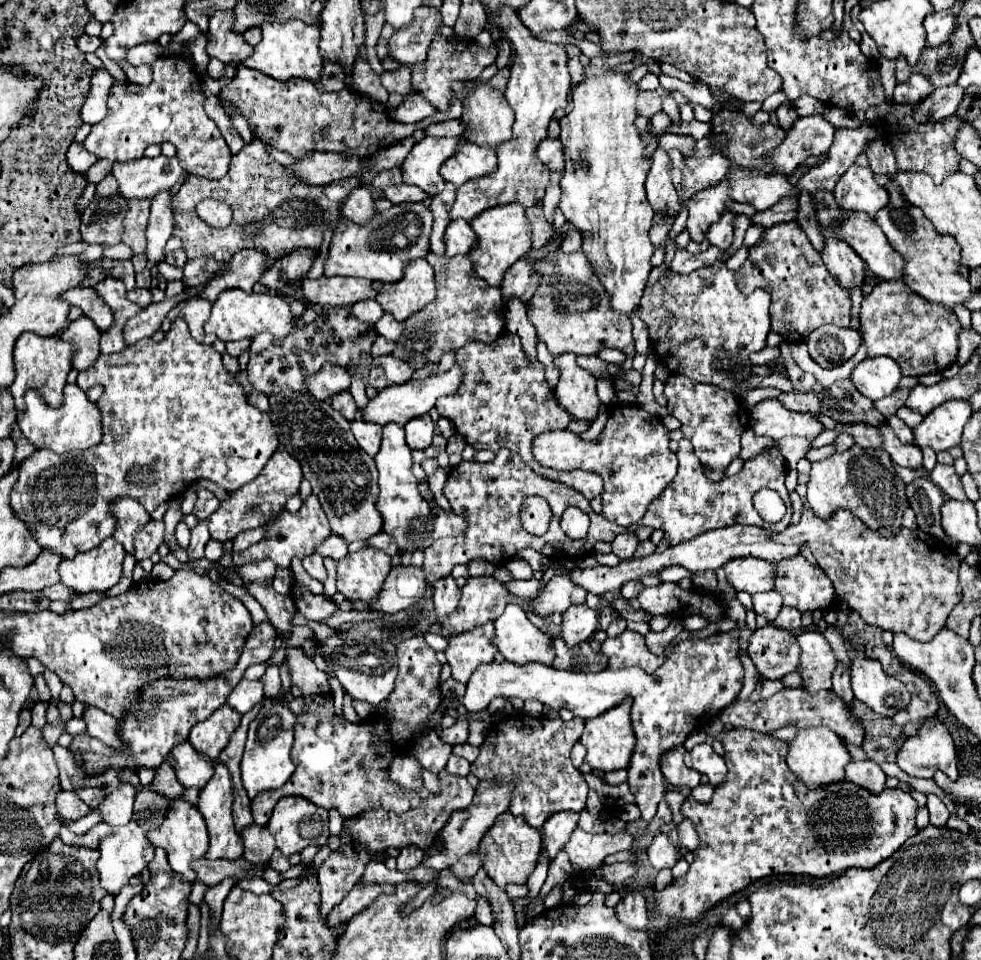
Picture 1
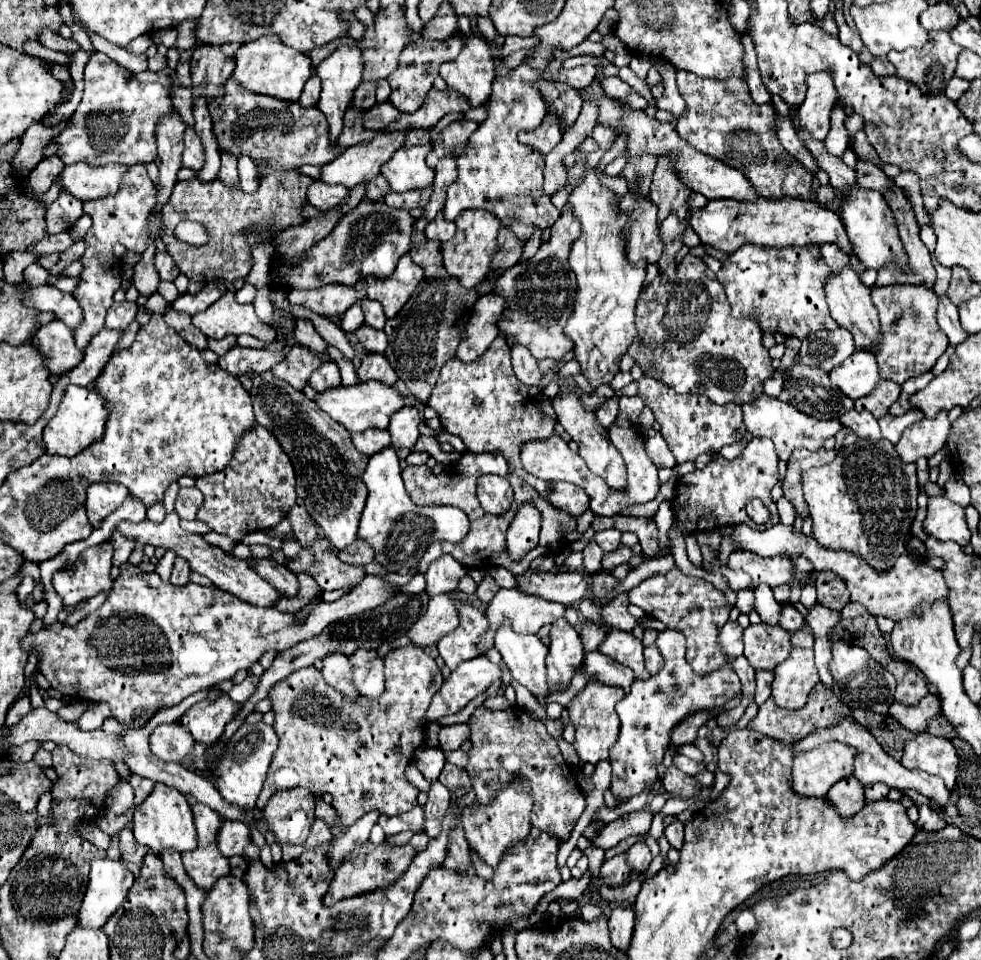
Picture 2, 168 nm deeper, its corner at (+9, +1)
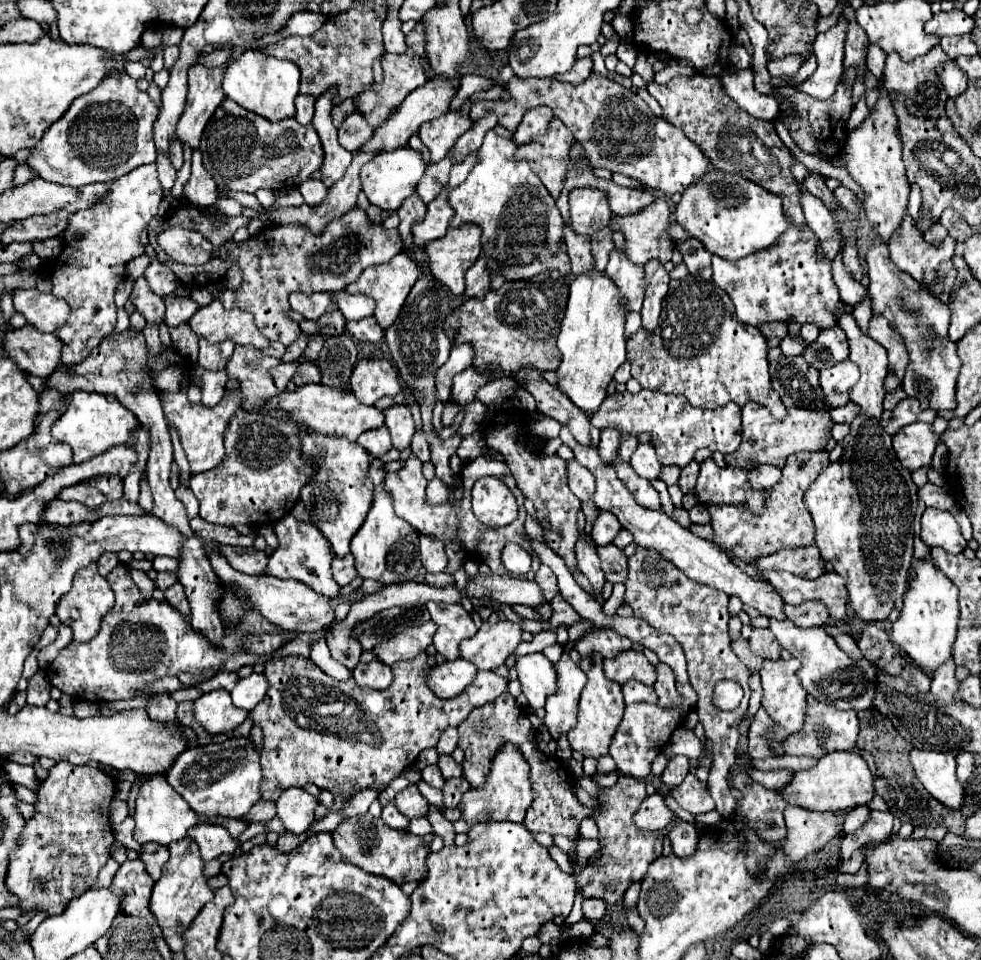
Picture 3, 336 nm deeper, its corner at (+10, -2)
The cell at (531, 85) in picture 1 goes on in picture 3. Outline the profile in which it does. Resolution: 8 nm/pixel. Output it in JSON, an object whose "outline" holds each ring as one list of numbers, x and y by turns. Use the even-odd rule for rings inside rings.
{"outline":[[488,131,488,133,486,133,484,143,482,143,482,147,480,147,478,153,476,153,476,165,474,165,472,171,468,173,466,181,464,181,462,185,458,185,458,187,448,195,448,203,450,203,450,207,456,211,454,219,450,221,450,227,458,227,458,225,462,225,462,223,476,223,476,225,480,225,482,231,484,231,484,237,482,237,482,255,484,255,486,259,490,259,490,269,492,269,492,273,500,273,500,275,504,275,508,281,510,281,510,279,512,279,512,281,514,281,514,279,530,279,530,277,540,275,540,273,544,273,544,271,548,271,548,269,558,269,562,275,568,275,568,273,570,273,570,259,568,259,566,253,558,251,558,241,562,239,562,223,564,223,564,219,562,219,560,211,556,209,554,197,546,191,546,187,544,187,544,183,540,181,540,177,530,169,530,163,524,161,524,159,516,159,516,157,514,157,516,149,518,149,518,145,516,145,512,139,500,137,496,131]]}

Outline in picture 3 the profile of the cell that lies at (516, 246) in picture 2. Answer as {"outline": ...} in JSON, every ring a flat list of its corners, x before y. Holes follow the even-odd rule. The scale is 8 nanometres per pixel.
{"outline":[[480,257,470,271,466,273,466,295,468,297,484,297,490,289,490,275,488,275,488,261]]}

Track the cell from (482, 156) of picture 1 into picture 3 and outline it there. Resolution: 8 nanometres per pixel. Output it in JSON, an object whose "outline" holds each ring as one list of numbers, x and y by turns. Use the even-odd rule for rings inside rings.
{"outline":[[452,111,422,125,418,135,430,151,430,161,438,163,440,159,444,159,446,149,450,149,450,145,454,145,454,141,470,127,472,127,472,121,468,117,462,117,458,111]]}

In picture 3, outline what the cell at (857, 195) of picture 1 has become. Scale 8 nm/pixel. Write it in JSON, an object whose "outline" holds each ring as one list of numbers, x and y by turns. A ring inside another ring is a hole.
{"outline":[[872,241,866,251,868,265,868,293,872,297,874,313,884,315,894,327,900,329,906,349,910,353,910,365,906,369,906,377,902,381,902,389,916,397,922,409,954,409,954,385,960,369,960,359,956,355,956,343,948,339,948,323,950,309,938,297,934,297,922,283,918,283,912,275,900,271,890,259,888,245,880,241]]}

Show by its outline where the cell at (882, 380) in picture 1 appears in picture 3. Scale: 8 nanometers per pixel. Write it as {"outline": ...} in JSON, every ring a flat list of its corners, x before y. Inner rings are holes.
{"outline":[[850,359,834,365,834,369,822,369,820,385,826,393,826,401,830,401,832,407,846,405,850,401,850,389,858,383,858,377,858,365,854,365]]}

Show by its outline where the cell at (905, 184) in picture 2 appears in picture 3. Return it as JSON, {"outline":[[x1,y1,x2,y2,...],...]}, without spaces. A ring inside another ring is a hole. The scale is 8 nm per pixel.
{"outline":[[936,222,930,230,928,230,923,238,926,242,943,241,948,235,948,231,939,222]]}

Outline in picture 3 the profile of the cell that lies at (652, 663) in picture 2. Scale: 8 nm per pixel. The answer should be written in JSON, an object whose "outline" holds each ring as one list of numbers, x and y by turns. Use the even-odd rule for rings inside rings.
{"outline":[[666,663,656,665,656,683,654,691,658,695,660,705,678,705,678,691,674,687,674,675]]}

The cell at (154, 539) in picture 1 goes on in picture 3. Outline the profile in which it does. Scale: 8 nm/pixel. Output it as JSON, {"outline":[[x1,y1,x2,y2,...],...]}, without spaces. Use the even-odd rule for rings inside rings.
{"outline":[[104,553,98,559,98,573,102,573,104,577,118,565,118,555,116,553]]}

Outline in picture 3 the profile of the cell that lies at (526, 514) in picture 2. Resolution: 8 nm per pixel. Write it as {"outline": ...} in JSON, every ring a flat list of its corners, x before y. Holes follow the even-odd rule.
{"outline":[[508,543,502,549,502,565,510,573,514,573,514,575,526,575,530,571,530,563,532,563,532,557,530,557,530,553,522,545]]}

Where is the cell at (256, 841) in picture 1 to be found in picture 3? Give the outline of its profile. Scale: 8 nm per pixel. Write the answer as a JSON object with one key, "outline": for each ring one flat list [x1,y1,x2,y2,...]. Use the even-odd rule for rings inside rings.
{"outline":[[198,823,194,829,190,829,188,835,194,837,194,841,198,841,198,847,200,847,200,853,202,853,204,861,212,861,212,859,216,859,224,853,232,855,240,847,240,841,234,839,220,825]]}

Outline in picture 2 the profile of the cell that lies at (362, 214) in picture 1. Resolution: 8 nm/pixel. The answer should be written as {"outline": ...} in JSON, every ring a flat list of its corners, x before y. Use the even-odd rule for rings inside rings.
{"outline":[[315,180,315,182,307,188,307,200,309,200,309,204,313,204,315,208,327,212,327,210,339,206,339,204,345,200,347,192,349,192,349,190,347,190,345,186,341,186,341,184,331,186,331,184,325,184,325,182]]}

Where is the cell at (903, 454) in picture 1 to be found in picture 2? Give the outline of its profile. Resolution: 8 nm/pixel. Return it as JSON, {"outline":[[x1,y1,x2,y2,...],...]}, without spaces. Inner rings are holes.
{"outline":[[855,408,853,410,847,410,847,414,841,414,841,424,851,428,859,438,867,438,867,440,881,440,881,430,879,430,879,424,877,420,873,418,871,412,863,410,863,412,857,412]]}

